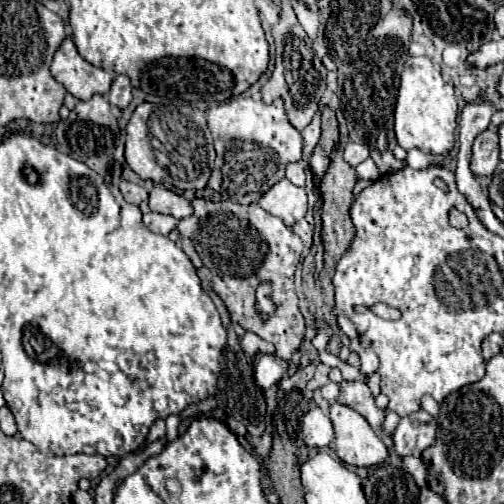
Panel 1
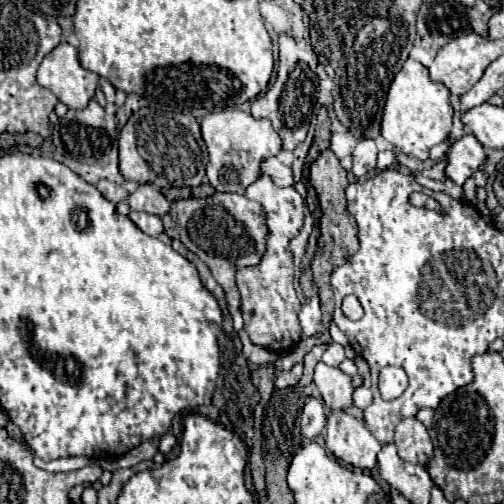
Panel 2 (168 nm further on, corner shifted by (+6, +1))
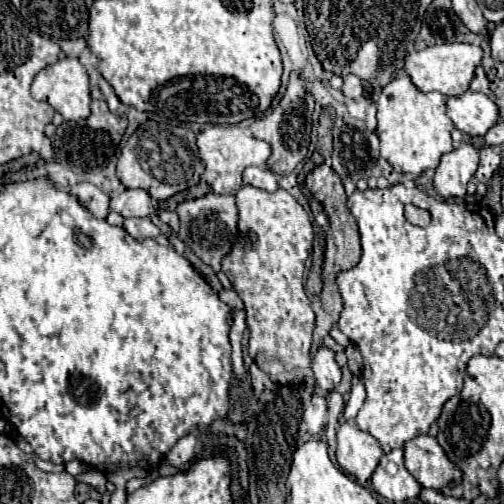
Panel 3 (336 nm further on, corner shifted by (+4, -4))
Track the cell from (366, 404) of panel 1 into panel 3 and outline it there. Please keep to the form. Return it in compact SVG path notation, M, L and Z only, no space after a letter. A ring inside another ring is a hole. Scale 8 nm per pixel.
M319 346L311 358L311 370L317 380L317 386L323 392L333 392L333 388L341 382L341 368L335 362L335 352L327 346Z

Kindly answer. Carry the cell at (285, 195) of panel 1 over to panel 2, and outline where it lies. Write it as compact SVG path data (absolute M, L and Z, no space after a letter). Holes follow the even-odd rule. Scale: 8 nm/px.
M259 177L253 185L247 187L245 195L251 201L261 203L267 215L267 253L263 255L257 267L237 269L237 287L241 293L241 313L245 321L245 331L255 345L269 347L271 351L283 355L291 351L301 339L301 327L297 321L297 313L301 303L293 289L293 261L287 249L289 241L299 233L303 225L305 201L295 191L295 187L277 187L271 177Z

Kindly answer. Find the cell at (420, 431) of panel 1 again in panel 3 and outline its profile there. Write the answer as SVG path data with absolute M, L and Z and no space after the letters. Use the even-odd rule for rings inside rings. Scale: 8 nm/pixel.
M417 436L405 446L405 468L423 486L443 492L449 484L459 484L463 474L451 466L447 454L433 436Z

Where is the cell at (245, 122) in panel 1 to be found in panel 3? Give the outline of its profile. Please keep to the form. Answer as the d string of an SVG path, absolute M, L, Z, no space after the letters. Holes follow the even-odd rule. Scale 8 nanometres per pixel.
M217 124L207 128L207 130L203 130L203 132L199 132L197 134L197 146L199 146L199 158L201 158L203 166L205 166L203 180L213 188L215 194L235 194L241 188L243 170L247 166L261 166L271 156L271 146L267 142L253 138L247 128L239 128L237 124Z

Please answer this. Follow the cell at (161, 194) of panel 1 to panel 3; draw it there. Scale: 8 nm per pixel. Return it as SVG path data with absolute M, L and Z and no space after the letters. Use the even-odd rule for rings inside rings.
M125 190L111 196L111 212L129 216L149 216L153 212L153 200L145 190Z

